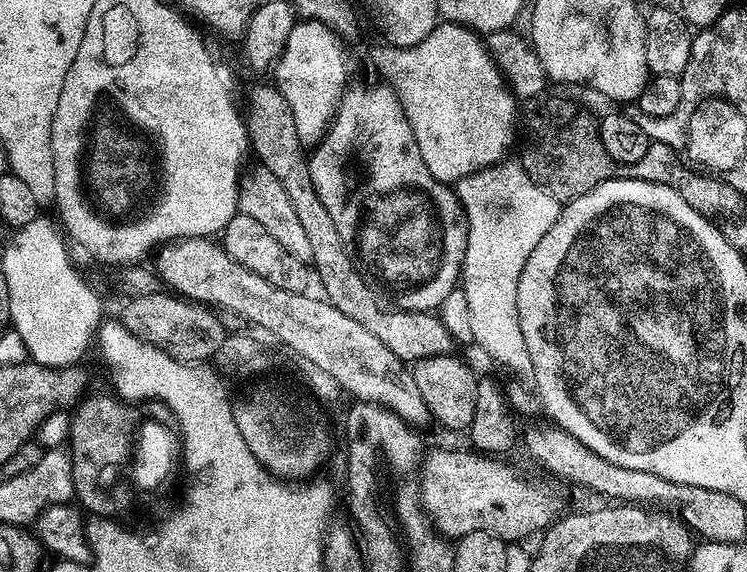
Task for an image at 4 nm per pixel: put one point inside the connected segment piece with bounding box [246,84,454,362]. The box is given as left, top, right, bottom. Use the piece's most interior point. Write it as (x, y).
(271, 120)

